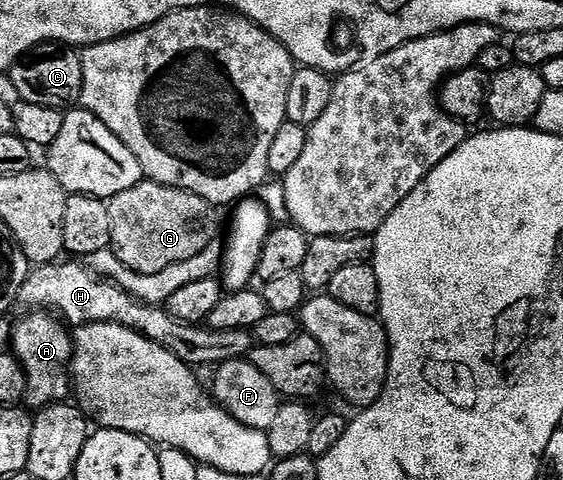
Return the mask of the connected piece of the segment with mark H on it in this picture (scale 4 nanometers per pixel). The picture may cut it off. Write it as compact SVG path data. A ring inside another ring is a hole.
M75 259L68 262L68 265L56 263L32 268L25 287L21 287L18 304L24 305L24 310L27 311L50 311L71 327L99 324L102 321L124 325L140 333L142 337L149 338L153 343L165 347L173 355L177 355L177 359L192 367L218 367L246 358L255 350L257 342L252 330L217 331L202 324L190 325L178 321L168 315L166 308L138 301L115 282L98 277L86 264Z

